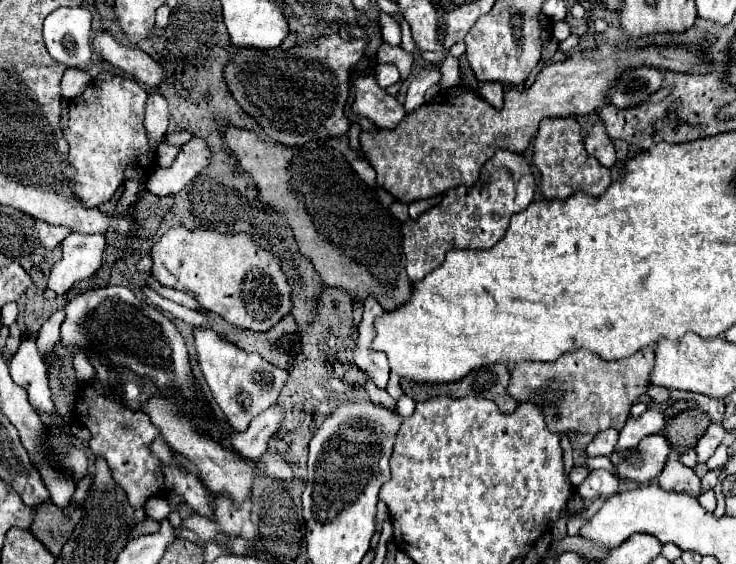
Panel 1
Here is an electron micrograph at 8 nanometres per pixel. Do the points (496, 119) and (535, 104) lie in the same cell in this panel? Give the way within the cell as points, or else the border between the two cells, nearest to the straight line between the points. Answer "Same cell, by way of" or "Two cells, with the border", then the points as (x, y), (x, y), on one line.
Same cell, by way of (499, 123)

